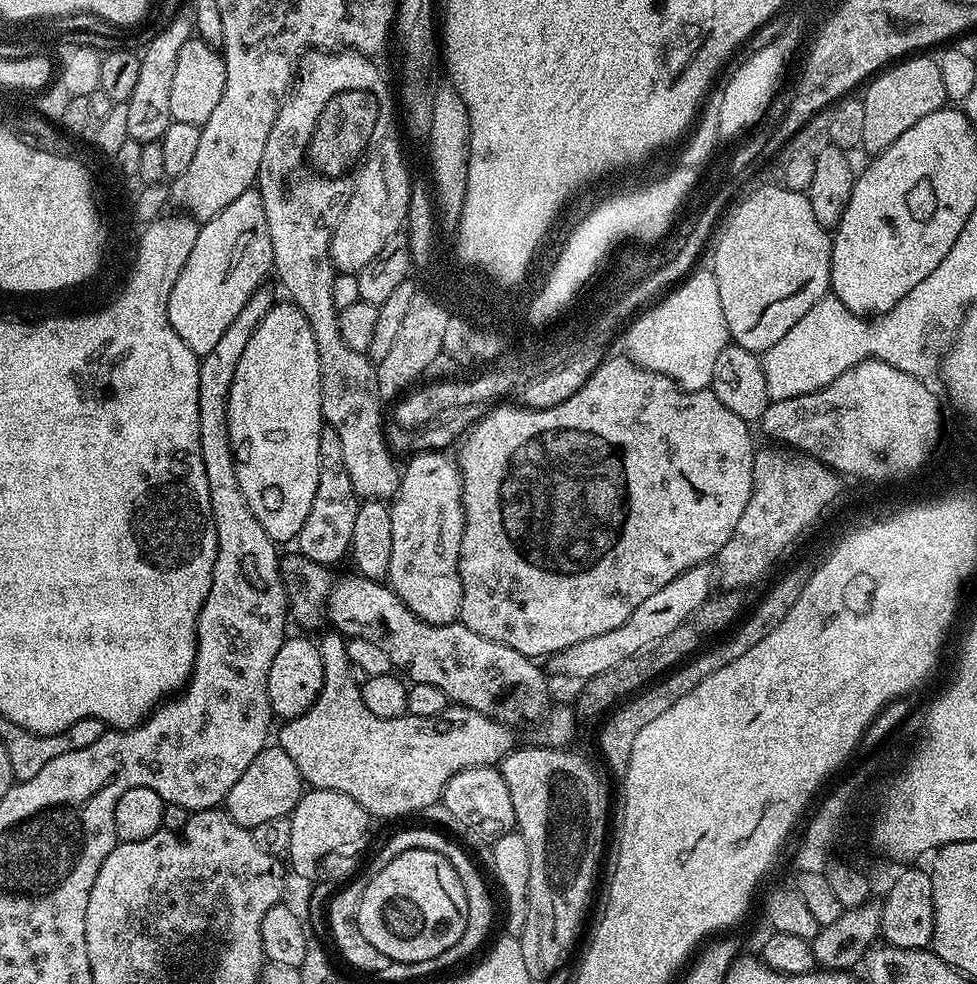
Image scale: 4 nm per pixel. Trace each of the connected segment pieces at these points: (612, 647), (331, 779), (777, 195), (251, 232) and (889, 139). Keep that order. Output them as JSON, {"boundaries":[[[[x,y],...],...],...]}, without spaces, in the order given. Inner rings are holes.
{"boundaries":[[[[707,563],[699,564],[686,569],[678,578],[674,578],[674,582],[666,582],[666,586],[662,586],[662,590],[656,591],[655,594],[650,594],[650,598],[646,598],[646,602],[642,602],[642,606],[638,606],[638,610],[634,610],[632,617],[622,626],[614,630],[606,630],[606,634],[598,634],[596,638],[586,638],[586,642],[578,642],[566,650],[547,657],[547,675],[552,678],[565,676],[568,680],[585,682],[595,675],[602,674],[603,671],[618,666],[632,655],[643,652],[652,644],[658,643],[666,634],[681,626],[686,618],[690,618],[694,610],[713,595],[714,572],[708,567]]],[[[339,634],[331,635],[324,636],[321,640],[318,640],[320,657],[322,658],[322,672],[324,674],[324,685],[320,691],[319,700],[316,700],[312,704],[312,708],[306,710],[303,716],[296,716],[292,720],[279,725],[279,728],[281,728],[278,746],[282,750],[286,750],[286,754],[290,754],[290,759],[298,766],[300,777],[304,779],[305,785],[311,786],[312,788],[337,788],[342,794],[350,794],[354,798],[354,802],[358,802],[370,814],[376,815],[376,812],[380,816],[388,816],[391,812],[416,812],[416,814],[420,814],[423,813],[427,805],[438,803],[442,800],[444,791],[446,790],[446,782],[450,778],[454,778],[456,772],[471,768],[473,764],[499,765],[500,761],[512,751],[514,747],[514,741],[512,741],[513,729],[507,724],[502,724],[490,719],[488,716],[480,715],[478,710],[449,706],[446,710],[442,710],[440,716],[431,716],[425,720],[417,716],[409,715],[403,716],[402,718],[374,718],[374,714],[370,714],[370,710],[366,710],[366,702],[360,700],[360,685],[356,684],[352,677],[352,669],[348,655],[345,652],[345,637]]],[[[779,183],[756,188],[738,200],[719,221],[710,267],[718,282],[731,343],[763,354],[814,302],[829,295],[832,236],[814,218],[807,195]]],[[[249,190],[238,194],[226,210],[222,210],[214,218],[200,224],[200,233],[194,241],[194,250],[190,250],[190,258],[186,258],[186,266],[182,266],[182,274],[178,274],[178,282],[174,282],[174,290],[170,290],[168,317],[170,326],[174,326],[174,334],[190,346],[197,358],[210,354],[214,345],[226,334],[230,322],[238,318],[242,306],[250,302],[250,298],[265,283],[264,279],[273,271],[272,247],[270,246],[270,226],[266,226],[266,206],[262,206],[259,191]]],[[[916,54],[885,67],[871,77],[863,89],[862,99],[860,144],[868,154],[875,154],[902,138],[902,134],[906,134],[918,118],[926,118],[926,114],[934,114],[934,110],[945,107],[948,95],[942,87],[942,74],[938,71],[936,60],[928,54]]]]}

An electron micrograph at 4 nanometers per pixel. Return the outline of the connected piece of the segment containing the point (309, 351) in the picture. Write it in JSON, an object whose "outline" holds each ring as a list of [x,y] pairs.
{"outline":[[[273,303],[266,318],[262,318],[262,322],[256,327],[254,334],[250,334],[250,342],[246,342],[246,350],[242,354],[242,358],[238,358],[238,370],[234,370],[234,386],[230,386],[230,398],[228,399],[228,429],[242,494],[246,494],[246,502],[250,502],[250,510],[254,510],[254,518],[258,518],[258,522],[262,522],[262,530],[266,530],[266,534],[270,534],[270,538],[277,542],[295,541],[302,530],[302,522],[306,522],[306,514],[310,514],[310,502],[314,502],[314,490],[318,490],[318,466],[320,465],[318,438],[322,429],[326,427],[322,414],[322,398],[320,397],[318,342],[314,342],[314,330],[310,330],[310,322],[306,322],[306,314],[302,314],[302,310],[297,304],[283,303]]]}

